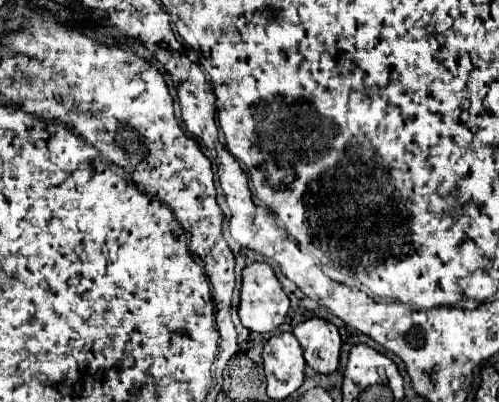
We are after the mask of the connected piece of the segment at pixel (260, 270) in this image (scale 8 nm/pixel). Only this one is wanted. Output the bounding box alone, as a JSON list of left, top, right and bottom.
[239,262,289,334]

